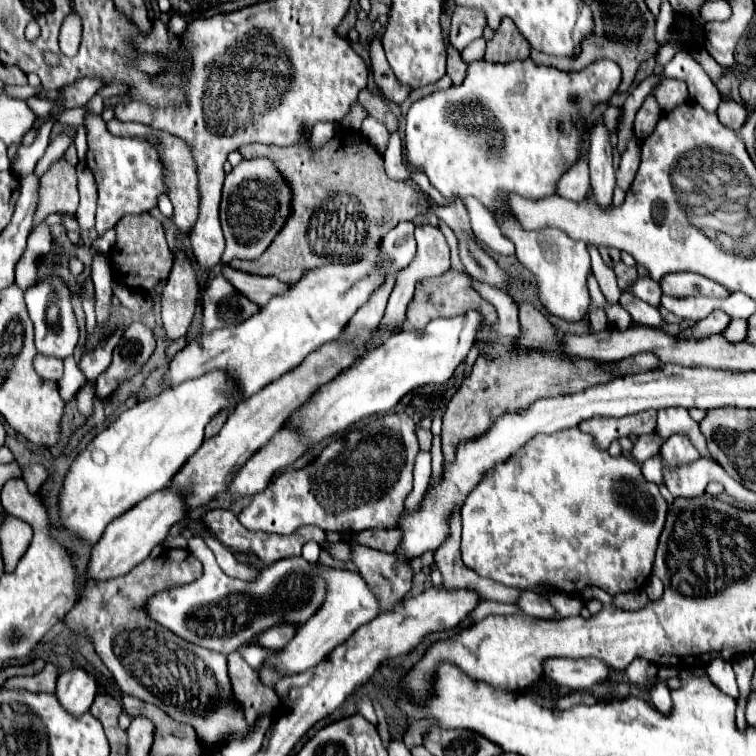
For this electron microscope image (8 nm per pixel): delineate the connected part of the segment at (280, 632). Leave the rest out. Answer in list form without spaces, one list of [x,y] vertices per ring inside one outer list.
[[[276,625],[276,627],[270,627],[268,631],[260,633],[252,645],[260,645],[264,649],[272,649],[272,651],[278,651],[280,647],[288,645],[288,641],[292,639],[292,635],[296,633],[296,627],[292,625]]]

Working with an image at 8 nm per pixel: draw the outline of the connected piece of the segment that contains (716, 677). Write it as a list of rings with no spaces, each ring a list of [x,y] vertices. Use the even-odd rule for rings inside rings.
[[[714,659],[712,663],[706,665],[706,675],[720,691],[738,699],[738,685],[736,685],[736,677],[734,677],[734,669],[730,661]]]

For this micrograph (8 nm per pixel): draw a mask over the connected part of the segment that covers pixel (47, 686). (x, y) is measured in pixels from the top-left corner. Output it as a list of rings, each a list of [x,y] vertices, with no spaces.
[[[48,663],[40,673],[32,677],[12,677],[4,683],[4,687],[22,687],[28,691],[46,691],[54,693],[56,691],[56,679],[58,679],[58,667]]]

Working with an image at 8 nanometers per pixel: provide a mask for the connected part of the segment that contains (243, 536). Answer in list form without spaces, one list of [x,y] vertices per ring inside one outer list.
[[[216,509],[216,511],[206,513],[202,523],[210,529],[210,533],[214,537],[218,537],[222,541],[222,545],[226,545],[232,551],[244,551],[248,555],[254,555],[254,559],[260,561],[262,565],[270,565],[270,563],[274,563],[278,559],[284,559],[284,557],[300,555],[304,543],[308,543],[308,541],[316,541],[324,551],[328,551],[328,543],[330,543],[326,533],[316,529],[316,527],[300,527],[300,531],[296,531],[292,535],[272,535],[272,533],[266,533],[266,531],[248,531],[238,521],[238,517],[234,513],[230,513],[230,511],[226,511],[226,509]]]

